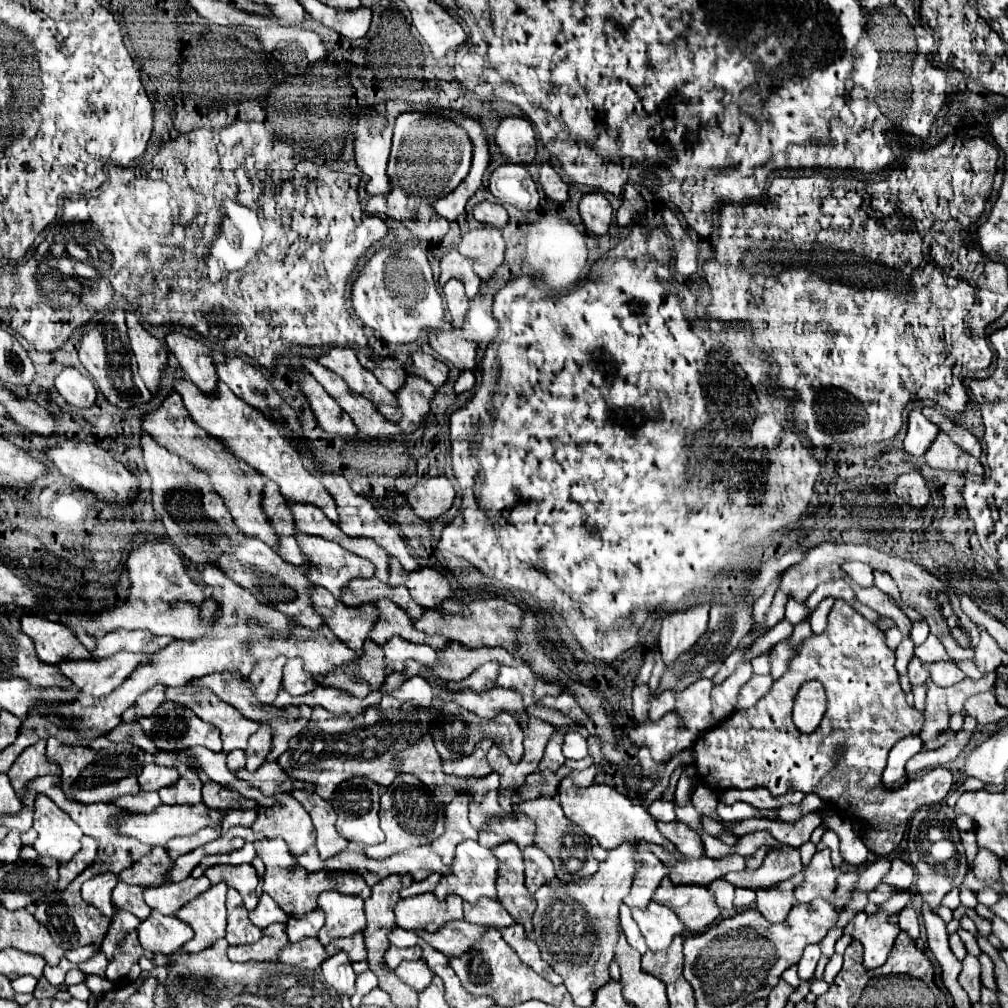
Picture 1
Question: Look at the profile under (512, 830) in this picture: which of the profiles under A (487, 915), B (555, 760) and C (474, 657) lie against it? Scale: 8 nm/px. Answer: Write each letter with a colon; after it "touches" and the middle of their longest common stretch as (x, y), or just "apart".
A: apart
B: apart
C: apart

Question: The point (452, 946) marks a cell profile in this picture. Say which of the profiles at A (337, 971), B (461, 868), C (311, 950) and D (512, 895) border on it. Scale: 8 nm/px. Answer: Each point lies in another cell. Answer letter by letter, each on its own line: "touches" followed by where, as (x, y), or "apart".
A: apart
B: apart
C: apart
D: apart

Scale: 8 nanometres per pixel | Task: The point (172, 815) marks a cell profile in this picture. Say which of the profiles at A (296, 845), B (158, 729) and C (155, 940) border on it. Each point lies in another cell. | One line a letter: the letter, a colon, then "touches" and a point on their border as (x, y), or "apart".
A: touches (256, 817)
B: apart
C: apart

